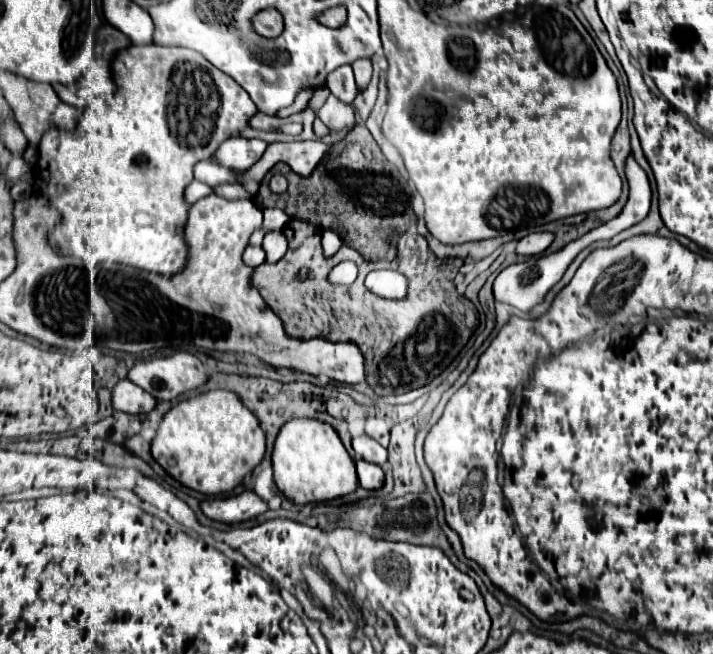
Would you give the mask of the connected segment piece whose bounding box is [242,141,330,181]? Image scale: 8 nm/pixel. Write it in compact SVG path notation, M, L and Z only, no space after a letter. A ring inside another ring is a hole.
M322 141L270 143L266 153L262 155L262 159L242 175L242 181L264 177L266 171L280 161L290 165L298 175L306 177L312 173L312 169L318 165L318 161L328 153L328 149L330 149L330 145L322 143Z

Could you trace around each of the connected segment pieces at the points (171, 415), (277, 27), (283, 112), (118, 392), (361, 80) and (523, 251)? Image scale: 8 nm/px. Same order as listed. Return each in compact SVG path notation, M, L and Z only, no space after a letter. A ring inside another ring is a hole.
M214 389L178 401L162 417L152 439L154 459L182 485L206 493L232 491L264 457L266 437L236 393Z
M264 9L260 11L256 17L252 17L252 27L256 33L260 33L262 37L278 37L282 33L282 15L276 9ZM272 29L276 33L272 33Z
M312 88L301 89L299 91L299 95L296 95L296 99L294 99L294 103L292 103L291 107L287 107L278 111L278 117L286 118L292 114L304 111L308 107L310 99L312 99L313 90L314 89Z
M128 379L118 381L112 389L112 407L116 411L146 413L146 411L152 411L154 405L156 405L156 399Z
M356 59L352 63L352 69L354 69L356 83L360 87L366 87L370 83L370 77L372 77L372 61L370 59Z
M532 233L526 235L518 241L516 245L516 253L518 255L540 255L548 249L548 245L552 243L554 235L552 233Z

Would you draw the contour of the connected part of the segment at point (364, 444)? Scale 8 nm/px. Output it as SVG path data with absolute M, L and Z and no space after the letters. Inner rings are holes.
M366 433L352 437L352 447L354 447L358 459L366 459L366 461L376 463L376 465L384 465L388 459L386 449L380 443L376 443L372 437L368 437Z

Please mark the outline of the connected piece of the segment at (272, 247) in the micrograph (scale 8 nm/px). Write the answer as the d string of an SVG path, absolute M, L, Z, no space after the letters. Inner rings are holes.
M270 231L266 233L266 239L264 239L264 251L266 251L266 261L268 263L276 263L284 257L286 253L286 237L282 231Z

